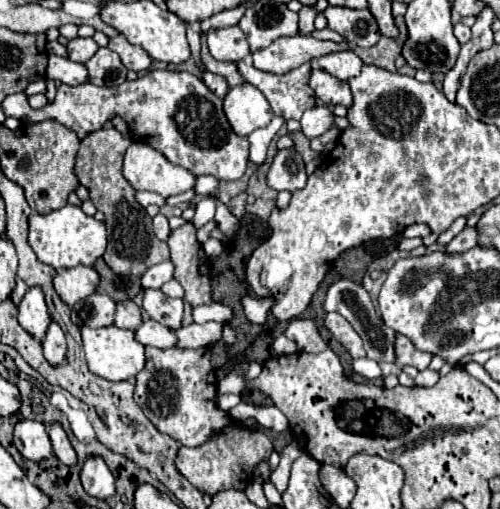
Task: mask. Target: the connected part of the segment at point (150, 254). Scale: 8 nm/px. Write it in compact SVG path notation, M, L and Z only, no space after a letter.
M115 128L109 130L97 130L89 134L79 148L77 154L77 176L81 184L89 190L91 202L95 208L105 212L105 226L109 232L109 246L105 252L105 262L111 270L117 270L117 274L133 274L143 276L151 266L169 260L169 246L167 242L161 242L153 234L151 216L145 212L145 208L135 200L133 186L123 178L121 164L123 154L131 146L133 138L123 136Z

